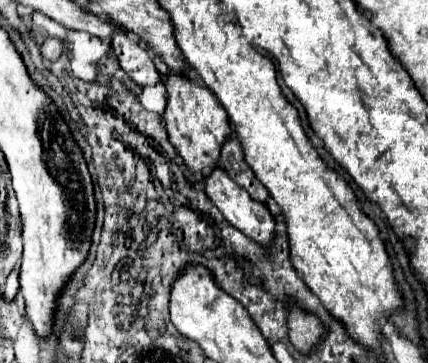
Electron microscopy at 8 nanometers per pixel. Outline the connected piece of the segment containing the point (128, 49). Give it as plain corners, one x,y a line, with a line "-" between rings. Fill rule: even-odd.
114,36
112,50
120,62
120,68
138,86
154,86
160,82
160,72
156,70
146,48
136,38
130,40
130,36

